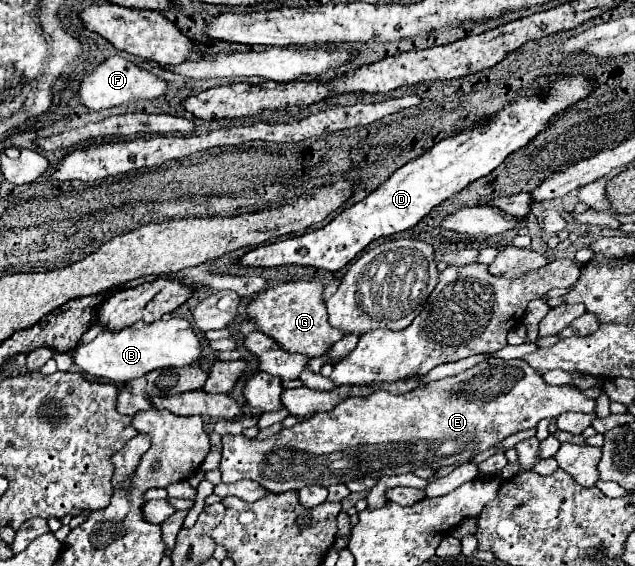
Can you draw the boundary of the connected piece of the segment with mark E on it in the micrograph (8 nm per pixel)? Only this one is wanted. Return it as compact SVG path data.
M490 358L490 362L482 362L462 374L430 382L428 386L420 386L402 396L376 392L368 398L350 398L338 404L332 412L322 412L312 416L310 420L294 424L292 428L282 428L278 434L266 440L250 440L244 438L242 434L224 436L222 438L224 454L220 462L220 472L222 482L238 482L248 478L262 484L270 492L280 494L288 490L300 490L304 486L328 488L332 484L346 484L354 478L366 478L366 476L382 478L392 474L406 474L426 464L428 468L436 470L456 462L466 462L472 456L484 452L492 444L498 444L516 432L536 428L538 422L544 418L558 418L560 414L566 412L593 413L594 408L596 400L588 398L580 388L546 384L542 376L534 372L534 368L524 360Z

